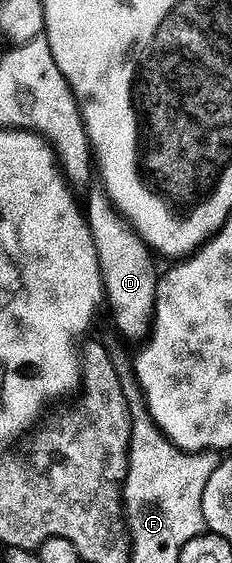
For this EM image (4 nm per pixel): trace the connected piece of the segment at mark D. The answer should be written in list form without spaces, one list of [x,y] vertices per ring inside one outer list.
[[[96,187],[88,189],[89,202],[84,203],[83,211],[97,247],[107,308],[113,311],[112,327],[126,341],[141,342],[148,337],[153,326],[153,307],[159,279],[158,269],[153,269],[155,256],[149,245],[141,243],[141,236],[134,230],[133,225],[109,201],[104,187]]]

